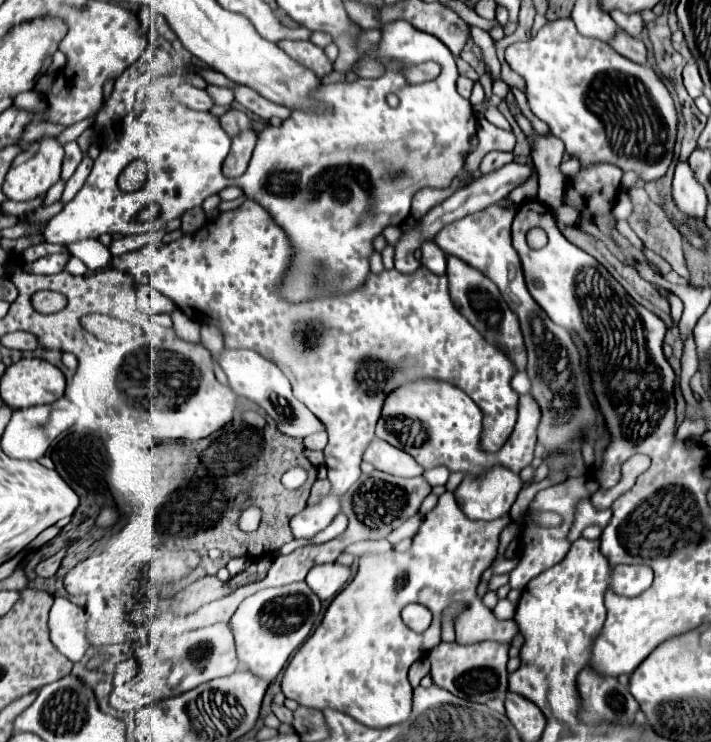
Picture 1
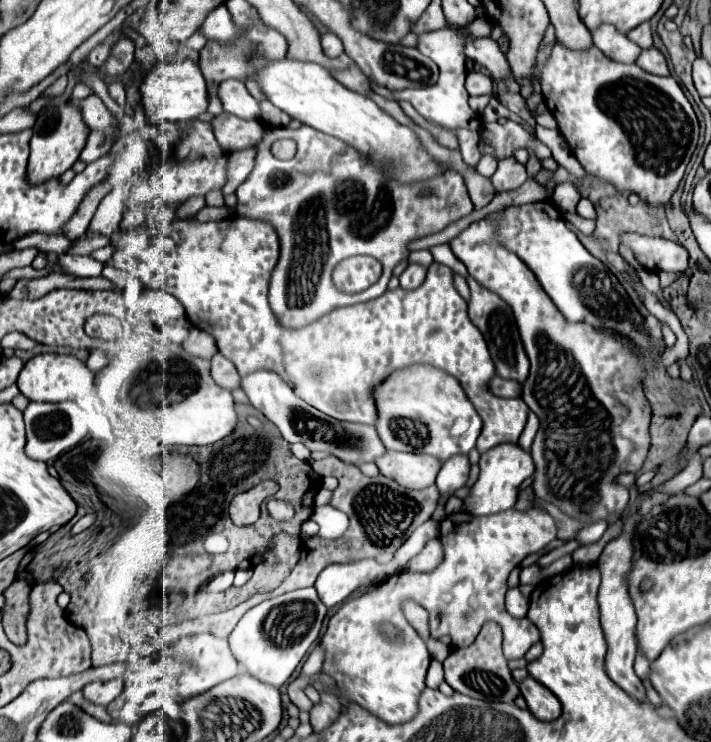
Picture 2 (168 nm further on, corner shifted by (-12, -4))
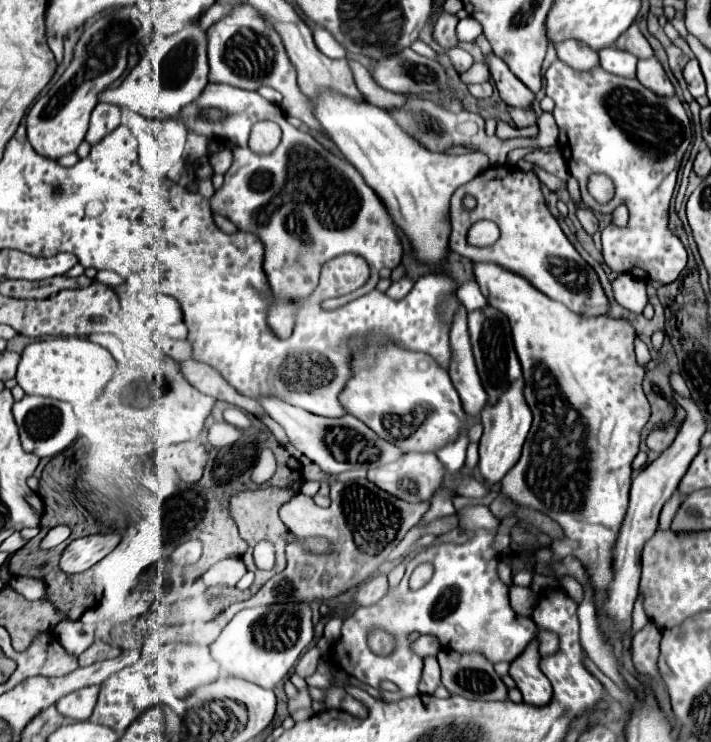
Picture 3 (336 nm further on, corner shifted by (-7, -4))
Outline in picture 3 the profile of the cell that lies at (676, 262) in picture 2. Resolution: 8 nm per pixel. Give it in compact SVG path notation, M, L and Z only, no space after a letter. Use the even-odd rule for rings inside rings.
M557 60L545 72L547 96L555 100L555 122L559 126L559 152L567 162L569 174L581 186L581 198L587 208L593 212L611 214L619 204L625 204L629 210L629 224L625 228L607 226L601 234L603 240L603 260L605 264L619 274L631 274L643 282L673 282L687 264L687 252L681 240L669 230L669 202L677 182L677 170L681 166L681 158L685 150L691 146L693 130L691 122L683 110L683 104L677 96L673 98L657 98L651 90L639 84L637 78L621 78L605 72L601 66L591 72L577 72L569 68L565 62ZM589 174L607 174L615 184L615 198L601 206L587 192Z

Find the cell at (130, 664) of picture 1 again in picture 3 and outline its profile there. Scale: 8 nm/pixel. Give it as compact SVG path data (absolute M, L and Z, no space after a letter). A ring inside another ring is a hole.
M87 686L87 688L75 690L57 700L55 704L57 712L73 720L89 720L93 706L97 702L97 692L99 692L99 686Z

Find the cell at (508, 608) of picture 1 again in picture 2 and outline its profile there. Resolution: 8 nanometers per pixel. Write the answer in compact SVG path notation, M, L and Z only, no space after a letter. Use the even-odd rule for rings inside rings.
M518 588L508 590L508 594L506 594L506 612L510 616L514 616L514 618L524 618L526 616L526 612L528 612L528 598L524 598Z

